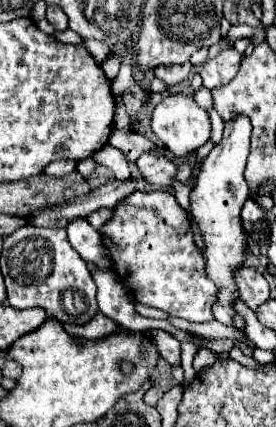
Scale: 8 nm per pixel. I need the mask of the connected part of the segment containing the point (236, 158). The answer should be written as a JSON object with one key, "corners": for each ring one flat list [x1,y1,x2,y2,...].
{"corners":[[236,115,234,119,224,121,222,141,204,159,198,183,190,193,192,215,206,241,204,251,206,275,218,285,218,303,214,305,214,317,224,325,232,325,232,317,236,315,236,311,232,309,232,301,238,299,238,291,234,291,230,271,234,271,234,267,240,267,246,257,246,235,242,231,240,211,244,201,248,199,248,183,244,181,244,167,250,151,250,133,252,125,246,115]]}

